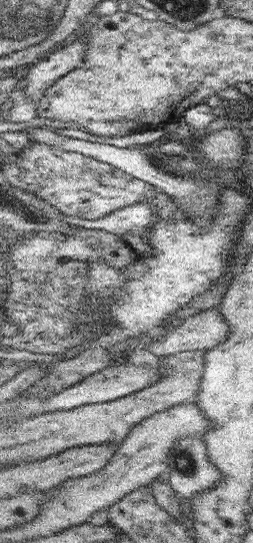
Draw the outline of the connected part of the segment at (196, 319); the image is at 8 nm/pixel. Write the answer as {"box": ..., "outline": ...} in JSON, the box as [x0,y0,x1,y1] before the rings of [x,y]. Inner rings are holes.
{"box":[149,308,232,360],"outline":[[[215,308],[191,316],[172,328],[165,339],[154,343],[149,351],[164,360],[169,355],[187,351],[211,350],[231,339],[232,327],[222,309]]]}

